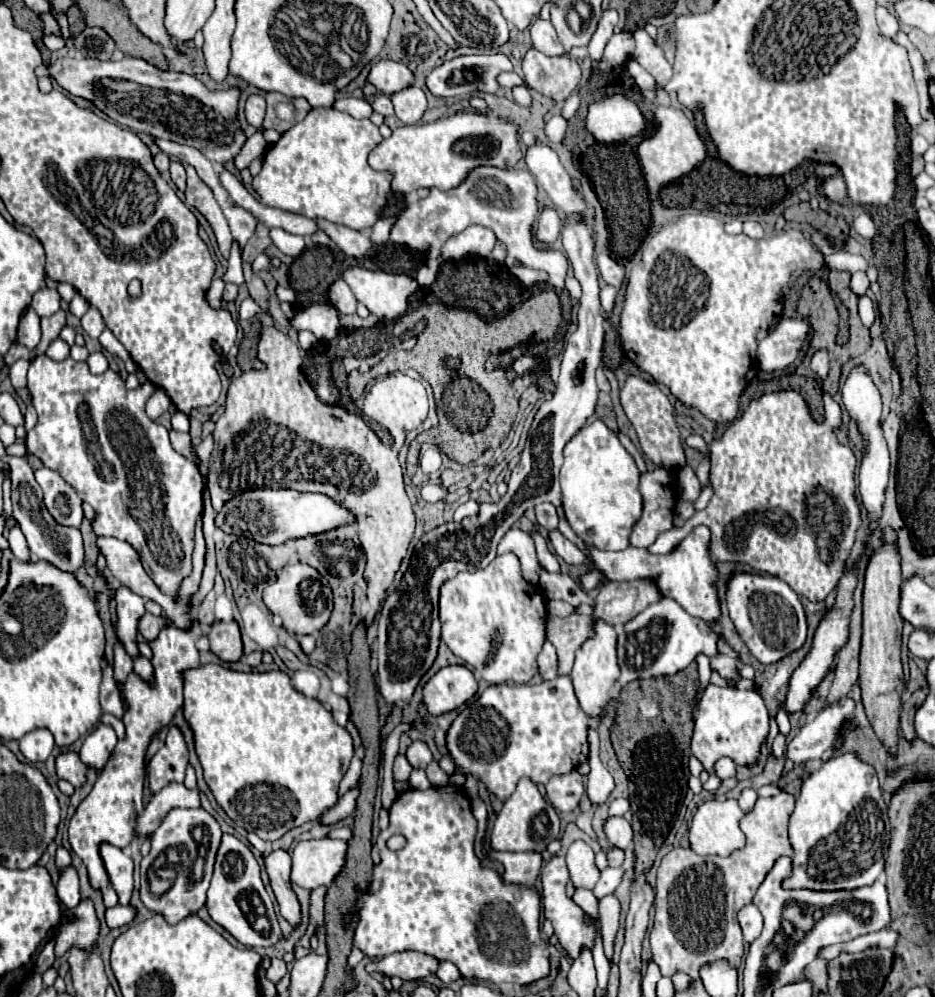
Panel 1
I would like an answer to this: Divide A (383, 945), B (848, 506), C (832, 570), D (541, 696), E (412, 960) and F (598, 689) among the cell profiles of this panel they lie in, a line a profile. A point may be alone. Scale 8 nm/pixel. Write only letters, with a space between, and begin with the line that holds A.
A
B C
D
E
F

